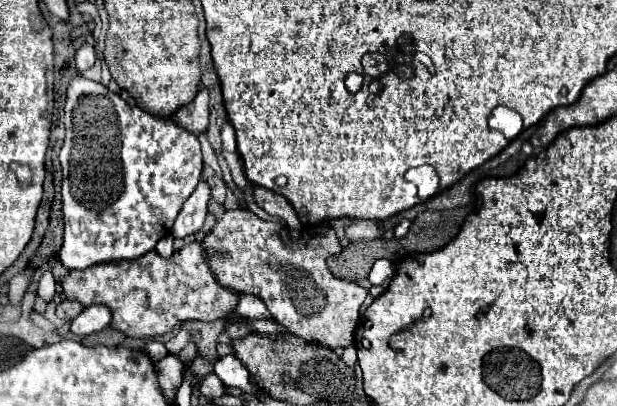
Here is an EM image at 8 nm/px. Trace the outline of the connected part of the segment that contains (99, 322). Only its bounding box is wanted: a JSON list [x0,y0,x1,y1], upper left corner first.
[70,305,110,337]

